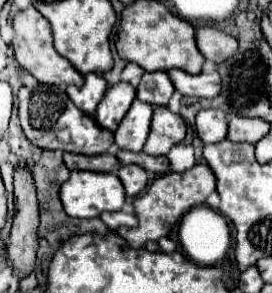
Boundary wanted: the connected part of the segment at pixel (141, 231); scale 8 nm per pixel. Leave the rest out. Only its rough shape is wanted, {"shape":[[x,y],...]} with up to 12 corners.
{"shape":[[201,163],[157,177],[135,199],[139,225],[115,233],[133,249],[167,237],[215,191]]}

